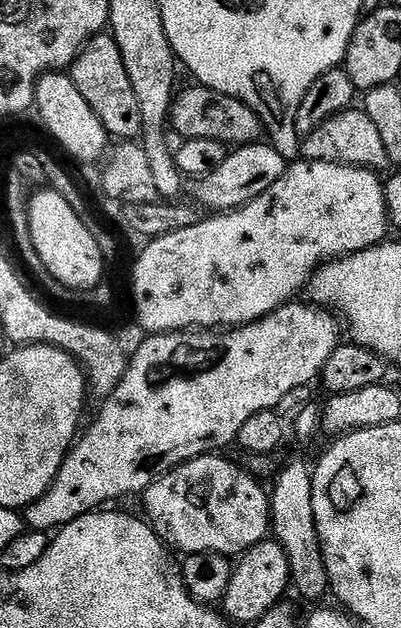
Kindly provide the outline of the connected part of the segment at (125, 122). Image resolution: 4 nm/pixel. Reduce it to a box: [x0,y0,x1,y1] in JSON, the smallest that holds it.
[70,35,144,139]

